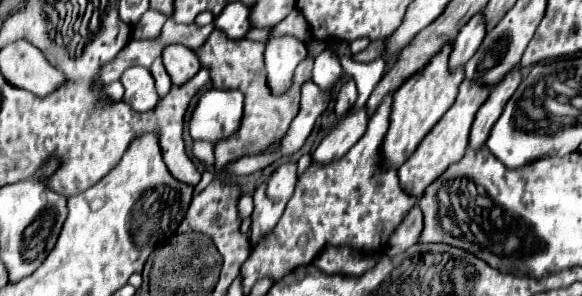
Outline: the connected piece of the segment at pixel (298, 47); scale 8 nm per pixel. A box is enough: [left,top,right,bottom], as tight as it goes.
[264,36,306,96]

